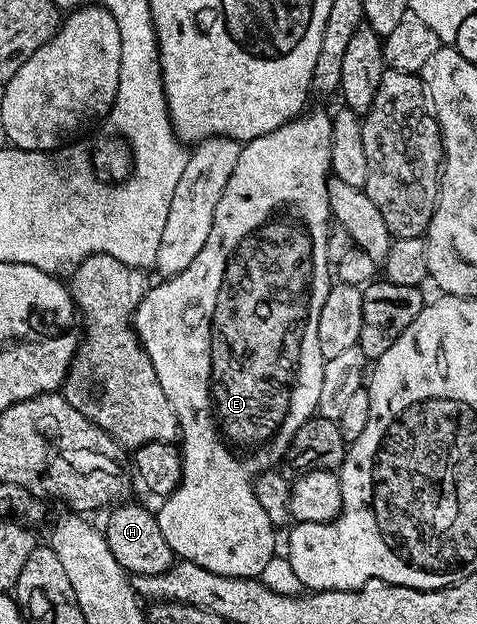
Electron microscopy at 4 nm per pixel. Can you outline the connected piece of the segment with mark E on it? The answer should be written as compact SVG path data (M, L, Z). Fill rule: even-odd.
M326 112L301 115L294 121L288 121L282 127L270 130L266 135L255 137L241 148L238 164L234 167L234 175L230 175L230 183L226 183L226 191L222 191L222 199L218 199L218 207L214 211L214 223L210 227L210 235L206 239L206 247L198 251L194 263L186 267L176 277L161 280L161 285L153 284L148 294L140 298L140 306L136 309L134 328L140 338L144 350L154 363L154 371L158 375L158 383L162 383L162 391L166 391L166 399L170 407L174 407L176 418L180 424L178 448L182 463L180 485L169 497L163 498L160 511L155 514L158 526L166 537L166 542L173 549L177 558L198 563L198 567L206 567L206 571L214 571L227 577L259 578L260 573L270 563L277 552L277 530L264 517L262 503L256 501L254 484L261 473L275 470L279 461L288 456L288 444L294 439L298 427L306 423L318 407L318 394L322 392L322 375L325 359L318 347L318 321L322 305L327 293L334 284L334 273L328 259L328 231L332 221L332 212L328 202L328 183L332 171L330 149L332 147L332 119Z

